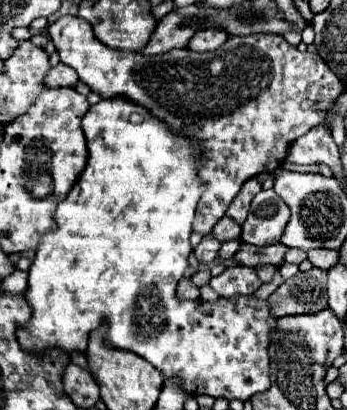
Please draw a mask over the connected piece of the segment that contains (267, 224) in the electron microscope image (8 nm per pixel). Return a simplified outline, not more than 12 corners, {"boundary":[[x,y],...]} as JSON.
{"boundary":[[275,190],[255,194],[241,240],[277,244],[289,208]]}

